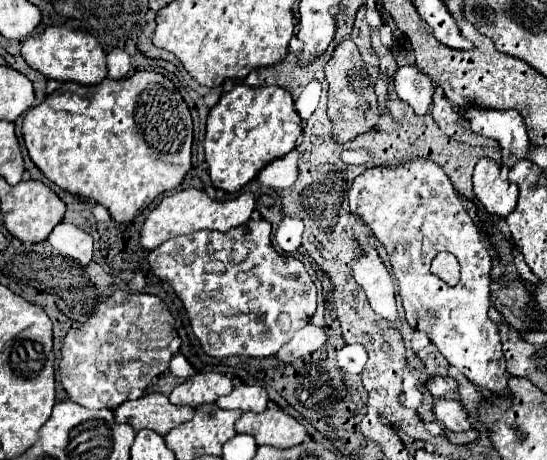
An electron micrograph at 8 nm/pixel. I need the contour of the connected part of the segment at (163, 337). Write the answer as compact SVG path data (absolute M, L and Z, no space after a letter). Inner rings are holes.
M114 292L100 304L98 314L68 332L64 340L59 370L68 398L86 408L116 410L122 402L140 396L156 376L168 370L172 338L174 318L158 296Z

